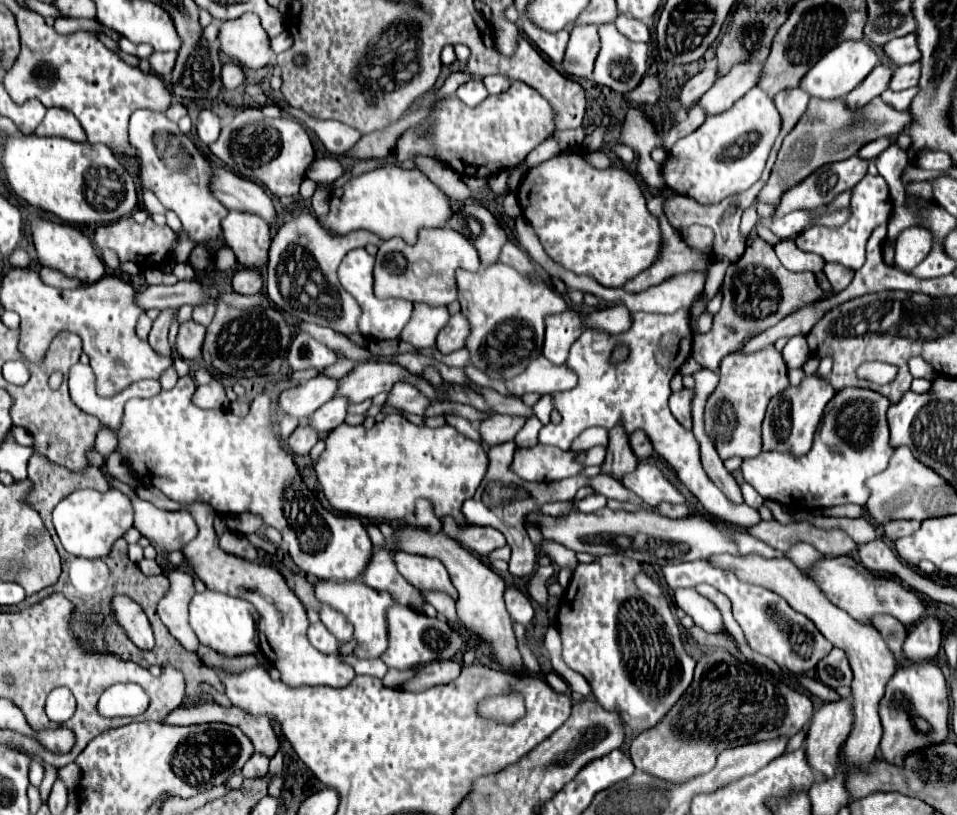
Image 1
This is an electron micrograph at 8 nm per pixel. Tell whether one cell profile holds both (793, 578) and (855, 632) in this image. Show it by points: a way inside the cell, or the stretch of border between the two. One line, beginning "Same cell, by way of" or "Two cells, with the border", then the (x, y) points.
Same cell, by way of (826, 607)

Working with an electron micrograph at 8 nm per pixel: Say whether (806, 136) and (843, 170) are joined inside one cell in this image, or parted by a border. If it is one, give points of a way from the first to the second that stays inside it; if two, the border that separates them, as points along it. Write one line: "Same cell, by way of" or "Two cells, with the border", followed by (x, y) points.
Two cells, with the border (799, 183), (823, 165), (844, 161), (849, 159), (849, 157), (858, 155)

